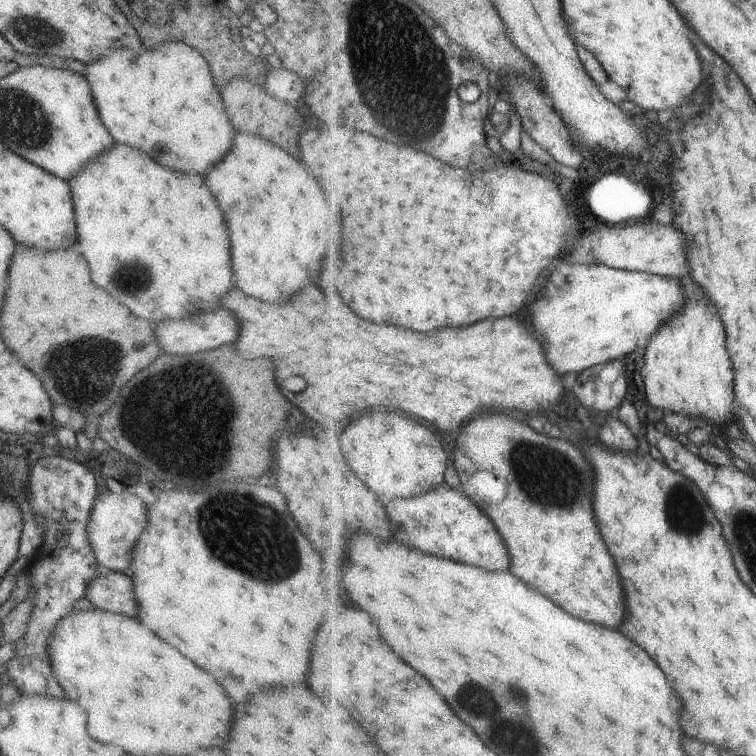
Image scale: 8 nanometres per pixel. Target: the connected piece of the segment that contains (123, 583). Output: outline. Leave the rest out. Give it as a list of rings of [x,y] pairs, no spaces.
[[[103,570],[91,580],[86,595],[96,608],[124,616],[138,614],[138,604],[134,600],[134,588],[128,573]]]

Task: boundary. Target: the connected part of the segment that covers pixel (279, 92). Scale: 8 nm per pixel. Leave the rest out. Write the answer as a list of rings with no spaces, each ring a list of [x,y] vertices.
[[[270,68],[264,85],[268,94],[289,103],[298,100],[304,92],[304,82],[300,80],[300,76],[284,68]]]

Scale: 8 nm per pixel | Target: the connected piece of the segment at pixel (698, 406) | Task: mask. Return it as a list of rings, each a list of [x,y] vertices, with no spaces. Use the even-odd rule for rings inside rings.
[[[691,274],[688,278],[680,278],[683,288],[687,292],[687,302],[671,318],[666,320],[663,327],[651,338],[645,356],[645,366],[642,377],[652,406],[661,410],[687,414],[690,418],[699,416],[704,418],[707,428],[723,434],[735,431],[736,419],[736,376],[734,376],[734,362],[728,350],[728,328],[720,314],[716,302],[710,300],[704,287],[698,284]]]

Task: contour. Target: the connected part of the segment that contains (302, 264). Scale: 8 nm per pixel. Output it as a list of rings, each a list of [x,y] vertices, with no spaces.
[[[236,131],[230,152],[220,164],[210,168],[206,182],[224,212],[232,240],[230,250],[232,272],[236,278],[234,284],[244,294],[272,304],[286,302],[308,280],[316,278],[322,258],[324,254],[330,254],[330,248],[336,248],[338,254],[342,244],[342,206],[338,196],[336,202],[330,202],[328,196],[322,194],[322,188],[310,170],[270,140],[264,140],[260,135]]]

